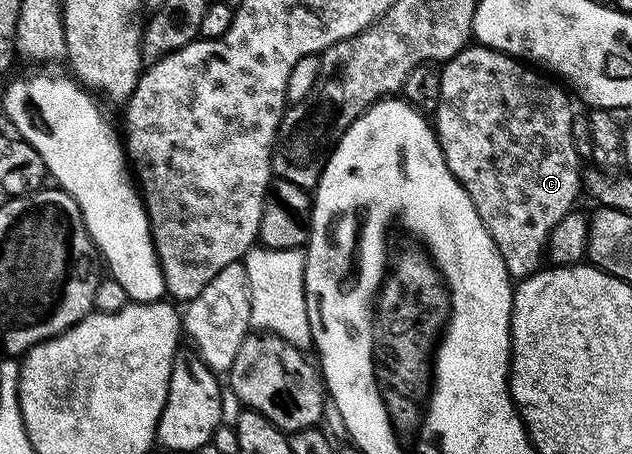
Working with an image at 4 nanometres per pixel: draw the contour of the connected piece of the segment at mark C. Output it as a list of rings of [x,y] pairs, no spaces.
[[[484,44],[463,48],[442,65],[441,98],[433,113],[435,136],[449,170],[469,194],[485,230],[489,230],[489,238],[493,238],[505,262],[505,270],[515,282],[540,271],[553,226],[573,211],[578,205],[575,203],[579,192],[581,196],[585,188],[584,173],[579,173],[581,159],[573,144],[577,118],[571,109],[572,97],[562,83],[534,70],[539,71],[530,63],[486,48]]]

